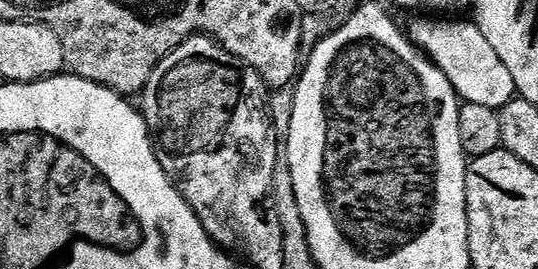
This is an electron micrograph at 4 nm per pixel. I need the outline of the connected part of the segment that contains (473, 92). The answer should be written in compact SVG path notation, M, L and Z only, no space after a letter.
M415 17L409 26L409 38L431 62L449 77L449 85L453 85L456 95L463 103L473 105L489 105L501 108L511 99L516 98L517 92L513 73L505 69L505 61L497 57L493 45L485 41L485 33L473 21L454 23L451 17Z

